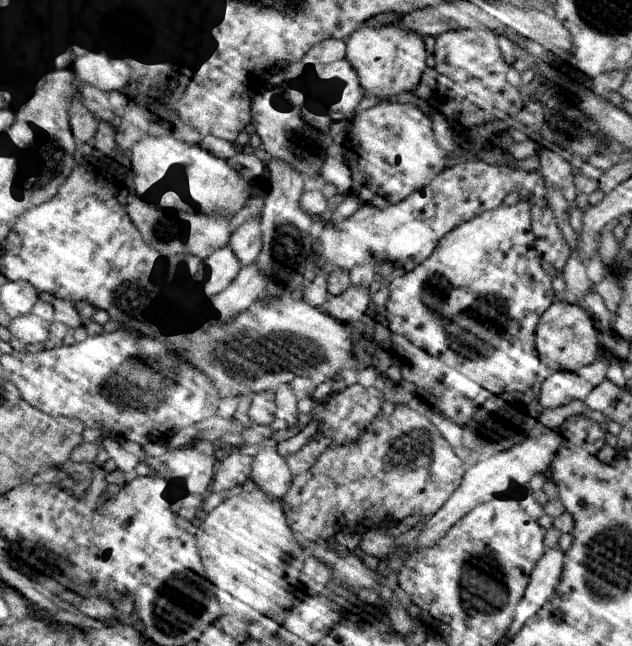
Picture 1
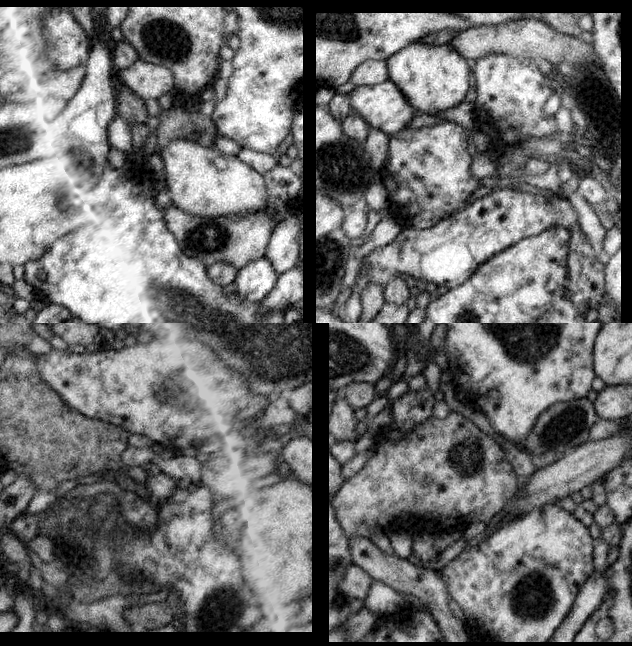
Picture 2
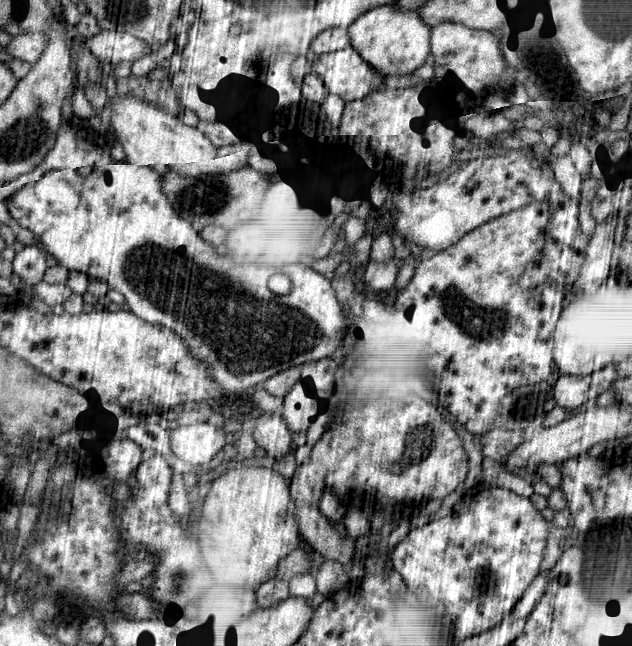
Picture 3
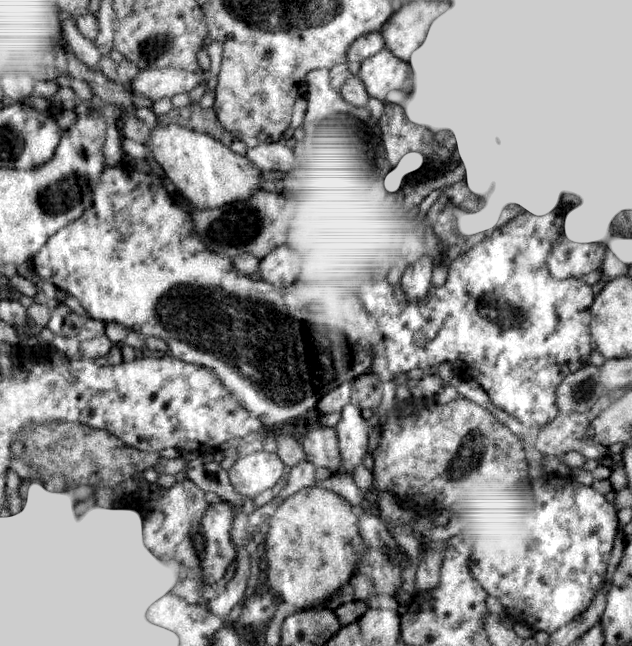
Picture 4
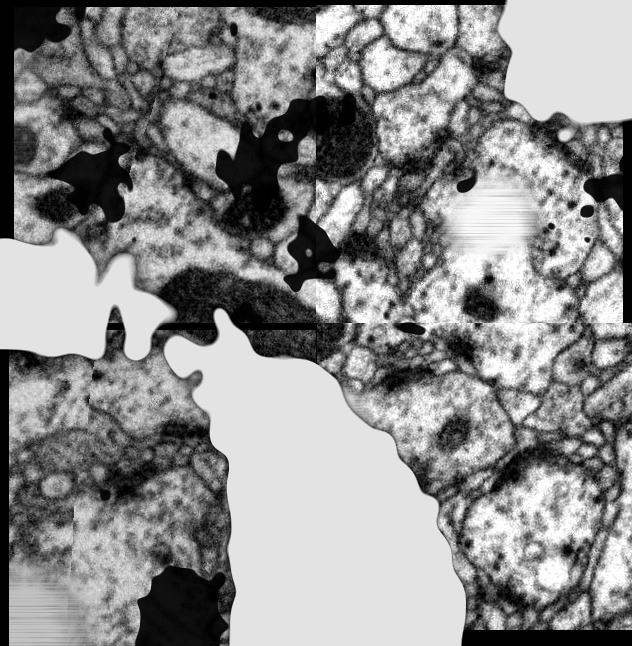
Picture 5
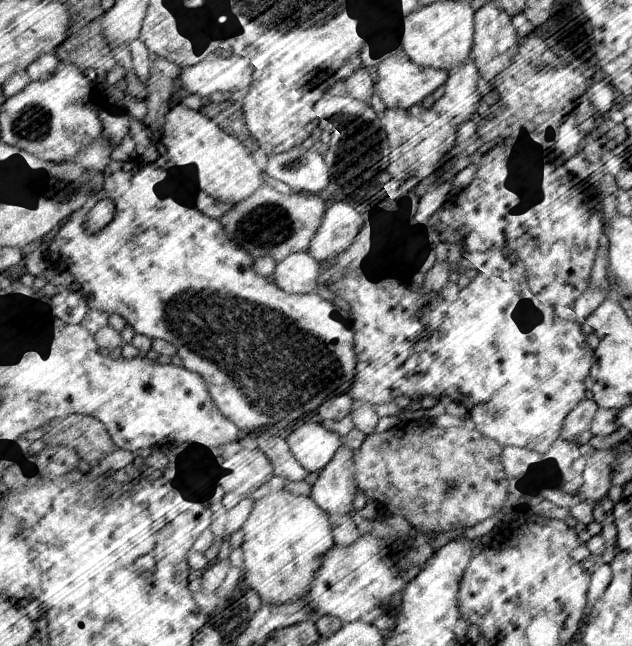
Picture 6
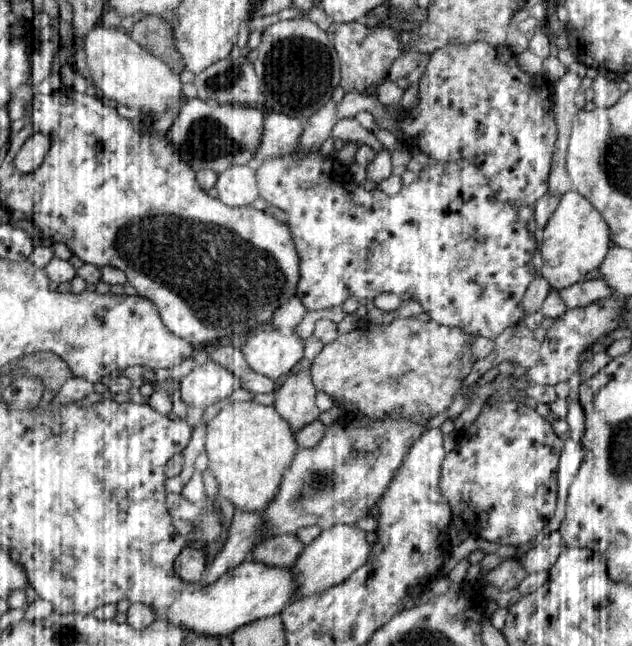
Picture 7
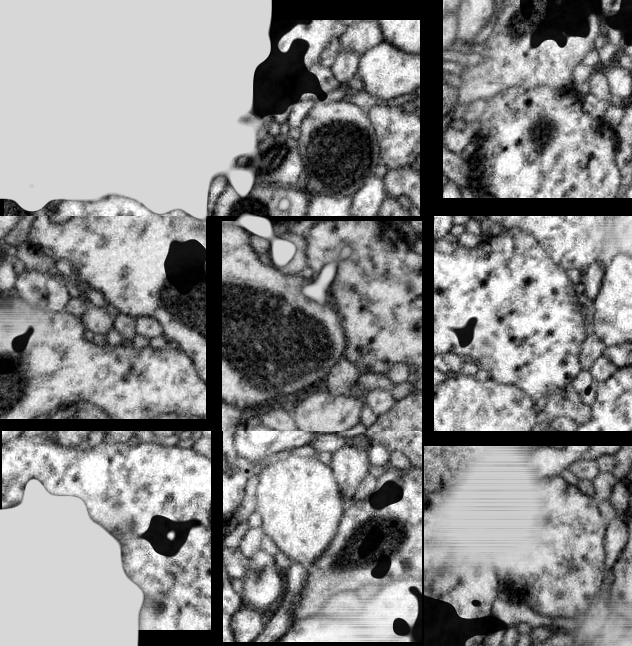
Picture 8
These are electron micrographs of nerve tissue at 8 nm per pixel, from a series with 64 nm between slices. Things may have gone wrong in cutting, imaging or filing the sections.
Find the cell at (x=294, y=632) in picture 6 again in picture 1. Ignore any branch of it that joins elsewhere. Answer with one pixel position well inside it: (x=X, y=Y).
(x=228, y=633)

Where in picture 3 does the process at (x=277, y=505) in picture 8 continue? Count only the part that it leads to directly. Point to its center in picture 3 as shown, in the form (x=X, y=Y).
(x=249, y=522)

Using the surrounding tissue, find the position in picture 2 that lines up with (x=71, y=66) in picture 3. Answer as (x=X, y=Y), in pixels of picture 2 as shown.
(x=111, y=98)

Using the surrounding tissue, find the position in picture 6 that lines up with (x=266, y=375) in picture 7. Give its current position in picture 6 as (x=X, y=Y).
(x=305, y=463)

